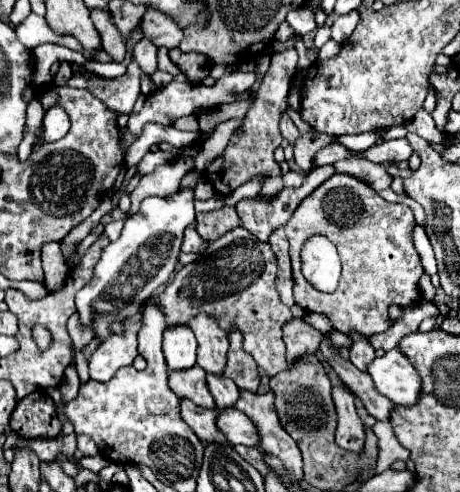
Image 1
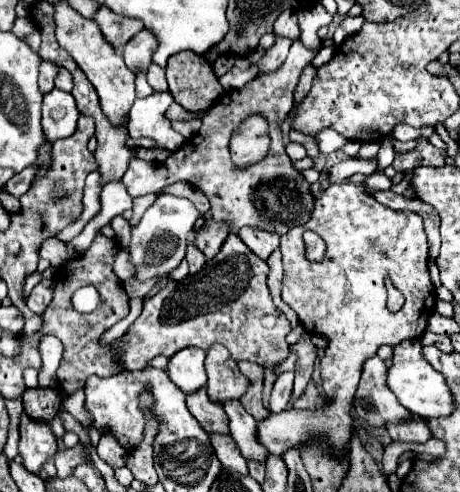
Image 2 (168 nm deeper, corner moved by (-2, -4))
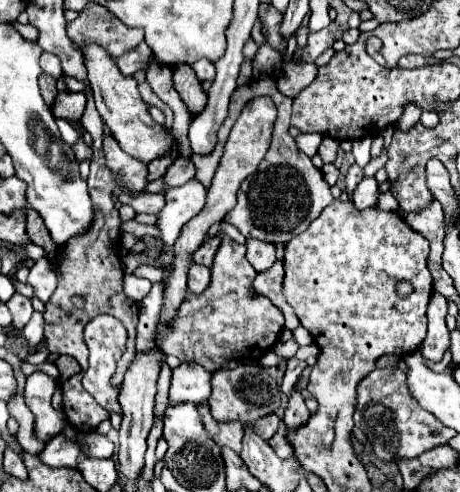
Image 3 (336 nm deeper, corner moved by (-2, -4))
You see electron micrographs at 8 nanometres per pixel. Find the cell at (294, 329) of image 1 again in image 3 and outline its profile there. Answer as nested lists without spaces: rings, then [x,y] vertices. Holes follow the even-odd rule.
[[[293,389],[291,397],[289,397],[289,403],[287,403],[287,409],[285,409],[285,417],[283,417],[285,425],[299,427],[299,425],[305,423],[307,415],[309,415],[309,409],[305,407],[305,401],[301,397],[301,391],[299,389]]]

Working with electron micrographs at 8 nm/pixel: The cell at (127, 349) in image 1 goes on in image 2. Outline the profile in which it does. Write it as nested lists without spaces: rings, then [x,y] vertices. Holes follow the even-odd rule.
[[[231,233],[221,251],[209,259],[199,273],[181,281],[169,279],[159,293],[145,297],[143,313],[117,343],[123,367],[127,371],[139,371],[157,355],[171,357],[185,347],[199,347],[207,351],[213,343],[221,343],[229,349],[237,363],[253,361],[271,369],[289,353],[285,337],[289,335],[291,325],[269,295],[265,283],[267,273],[267,263],[257,259],[239,235]]]

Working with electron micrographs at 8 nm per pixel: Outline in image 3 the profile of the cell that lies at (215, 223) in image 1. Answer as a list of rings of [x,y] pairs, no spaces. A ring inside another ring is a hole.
[[[217,235],[217,237],[211,237],[211,239],[205,239],[203,245],[193,253],[193,261],[211,267],[213,257],[215,257],[215,253],[217,253],[217,249],[219,249],[219,243],[221,243],[221,237],[219,237],[219,235]]]

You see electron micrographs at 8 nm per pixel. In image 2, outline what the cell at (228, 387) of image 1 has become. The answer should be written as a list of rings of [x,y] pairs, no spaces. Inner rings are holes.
[[[231,399],[231,403],[223,403],[223,409],[231,421],[231,437],[235,439],[241,455],[247,461],[265,461],[269,451],[257,439],[257,421],[243,409],[237,399]]]

